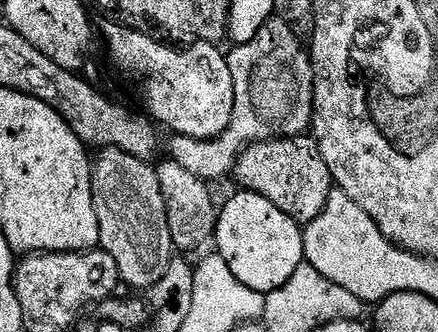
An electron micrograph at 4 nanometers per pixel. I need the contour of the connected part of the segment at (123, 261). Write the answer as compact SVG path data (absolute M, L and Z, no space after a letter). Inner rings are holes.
M101 149L97 154L100 155L95 155L92 164L92 199L94 200L94 212L98 216L98 232L100 233L99 249L105 250L110 256L114 256L114 264L118 264L118 272L120 273L120 280L123 285L132 287L133 291L136 292L147 292L152 289L154 284L158 284L158 280L162 280L162 276L166 276L166 268L170 268L174 257L170 224L166 220L166 200L162 196L162 188L158 184L156 166L152 162L144 162L138 156L130 156L130 152L122 152L121 150Z

